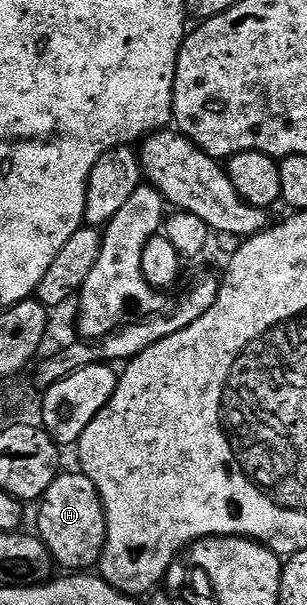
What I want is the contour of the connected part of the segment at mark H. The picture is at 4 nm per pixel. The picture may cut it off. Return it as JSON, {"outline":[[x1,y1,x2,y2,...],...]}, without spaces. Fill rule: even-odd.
{"outline":[[83,473,64,474,57,474,50,489,46,489,43,499,39,500,40,516,36,519,35,530,38,538,48,546,57,568,65,567,63,570,68,573,84,573,100,562,104,543,108,540,108,522,94,481]]}

